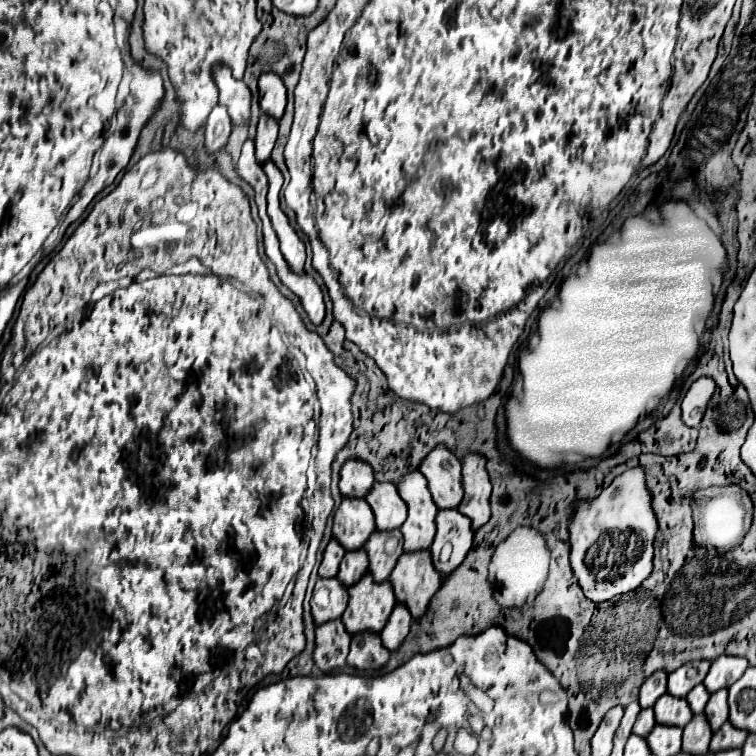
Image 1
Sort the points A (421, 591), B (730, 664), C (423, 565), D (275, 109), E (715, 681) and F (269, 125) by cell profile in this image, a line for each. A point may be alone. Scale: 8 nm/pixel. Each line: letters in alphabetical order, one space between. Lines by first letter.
A C
B E
D
F

